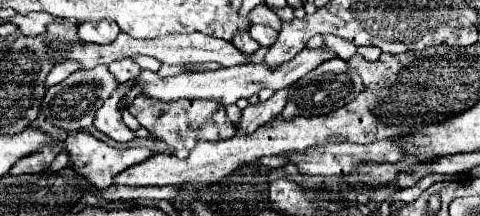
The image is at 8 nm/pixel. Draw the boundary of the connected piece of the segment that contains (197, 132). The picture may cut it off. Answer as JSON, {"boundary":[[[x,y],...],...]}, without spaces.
{"boundary":[[[135,97],[135,101],[129,105],[129,113],[157,139],[165,141],[171,149],[173,149],[173,155],[187,155],[198,142],[216,142],[226,140],[227,137],[233,137],[235,135],[235,127],[229,123],[227,115],[225,115],[225,107],[223,105],[215,105],[215,101],[189,101],[189,99],[183,99],[183,101],[175,101],[175,103],[163,103],[163,101],[151,101],[149,97]]]}

